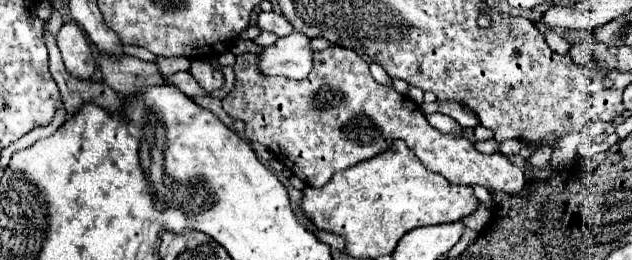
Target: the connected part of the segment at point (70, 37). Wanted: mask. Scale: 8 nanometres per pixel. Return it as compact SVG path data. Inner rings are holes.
M74 22L64 24L56 36L56 42L62 52L62 60L66 64L66 70L72 76L86 80L94 74L96 62L92 56L92 48L90 48L90 44L78 24L74 24Z

